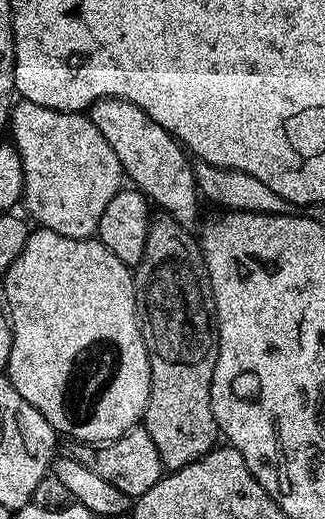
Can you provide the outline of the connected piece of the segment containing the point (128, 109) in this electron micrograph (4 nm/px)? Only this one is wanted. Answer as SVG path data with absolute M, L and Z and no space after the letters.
M118 97L99 99L89 106L87 116L91 123L95 123L95 127L99 127L99 135L103 135L107 143L111 143L111 151L119 155L122 174L128 180L130 177L133 180L130 182L140 189L156 208L157 205L161 208L158 210L174 217L185 229L196 230L202 220L203 201L197 188L194 162L177 138L159 127L159 123L155 123L155 119L147 115L147 111Z

